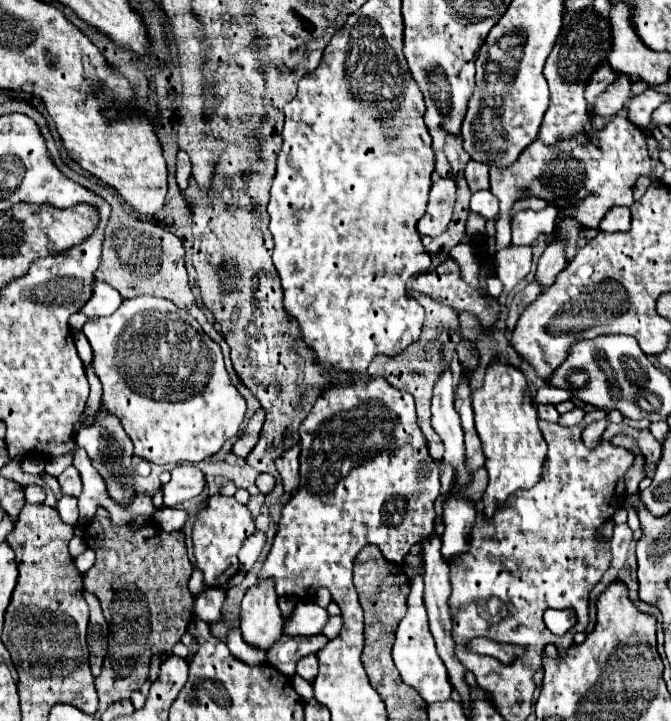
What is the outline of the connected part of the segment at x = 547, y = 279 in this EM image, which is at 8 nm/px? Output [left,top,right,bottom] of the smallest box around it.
[535,241,567,291]

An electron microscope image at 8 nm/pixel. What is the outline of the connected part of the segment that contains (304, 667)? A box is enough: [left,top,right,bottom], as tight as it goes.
[297,655,319,683]

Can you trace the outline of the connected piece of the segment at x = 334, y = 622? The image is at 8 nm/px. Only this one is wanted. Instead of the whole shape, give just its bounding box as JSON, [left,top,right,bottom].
[321,617,343,639]

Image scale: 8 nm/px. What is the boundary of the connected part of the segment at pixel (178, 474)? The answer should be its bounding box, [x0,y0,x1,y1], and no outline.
[163,465,205,507]

